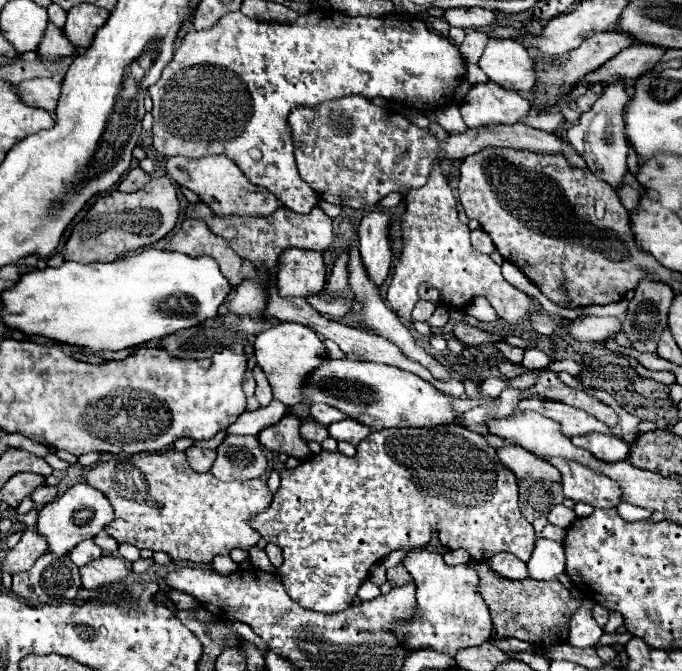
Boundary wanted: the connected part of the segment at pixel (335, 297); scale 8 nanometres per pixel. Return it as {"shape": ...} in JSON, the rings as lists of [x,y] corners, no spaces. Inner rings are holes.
{"shape":[[[340,256],[336,262],[334,262],[334,270],[322,290],[320,296],[310,296],[306,298],[308,304],[320,312],[320,314],[328,314],[332,318],[340,318],[344,316],[348,310],[350,310],[350,304],[352,304],[352,292],[348,288],[348,274],[346,274],[346,264],[348,264],[348,256]]]}

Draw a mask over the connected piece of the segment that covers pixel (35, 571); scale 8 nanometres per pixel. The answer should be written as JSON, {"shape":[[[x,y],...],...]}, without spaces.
{"shape":[[[50,552],[42,554],[36,564],[28,570],[28,572],[22,572],[22,574],[16,574],[14,576],[14,582],[12,582],[12,592],[22,598],[24,602],[30,602],[30,604],[60,604],[60,602],[70,602],[78,596],[78,590],[80,590],[80,572],[78,572],[78,566],[70,560],[70,556],[54,556]]]}

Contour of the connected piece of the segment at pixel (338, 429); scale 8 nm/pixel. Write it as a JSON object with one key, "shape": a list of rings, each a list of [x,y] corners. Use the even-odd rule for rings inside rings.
{"shape":[[[342,420],[342,422],[336,422],[336,424],[330,424],[328,426],[328,432],[334,440],[338,442],[348,442],[352,446],[358,446],[362,438],[366,438],[370,434],[370,428],[366,428],[364,424],[358,424],[356,420]]]}

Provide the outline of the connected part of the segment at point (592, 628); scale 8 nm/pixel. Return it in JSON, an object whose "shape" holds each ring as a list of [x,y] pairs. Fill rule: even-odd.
{"shape":[[[586,598],[580,604],[580,608],[572,614],[572,618],[570,618],[570,638],[568,638],[570,644],[574,644],[574,646],[596,646],[598,644],[598,640],[604,632],[592,616],[594,606],[596,604]]]}

